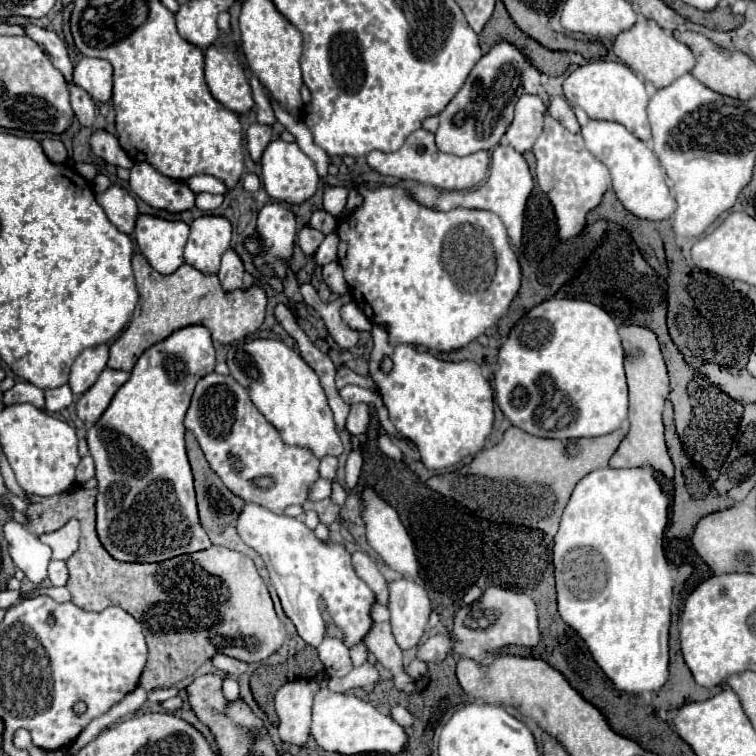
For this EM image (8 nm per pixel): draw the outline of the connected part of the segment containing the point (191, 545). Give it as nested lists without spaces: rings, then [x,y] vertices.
[[[190,325],[174,331],[136,361],[130,379],[118,389],[110,407],[88,431],[88,447],[96,463],[98,481],[96,531],[100,543],[116,561],[160,563],[212,547],[206,529],[198,521],[192,471],[186,457],[184,415],[196,383],[214,371],[214,363],[214,345],[206,327]]]

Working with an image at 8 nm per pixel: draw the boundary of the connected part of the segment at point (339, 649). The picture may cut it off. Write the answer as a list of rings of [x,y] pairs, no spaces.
[[[324,639],[322,645],[318,647],[318,655],[320,655],[320,661],[324,663],[326,671],[332,677],[344,677],[344,675],[348,675],[352,671],[350,651],[342,641]]]

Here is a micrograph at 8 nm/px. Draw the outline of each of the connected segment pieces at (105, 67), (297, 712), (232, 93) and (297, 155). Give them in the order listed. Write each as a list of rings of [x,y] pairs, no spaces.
[[[82,57],[74,67],[74,83],[86,89],[94,101],[108,103],[112,97],[112,65],[106,59]]]
[[[300,679],[282,685],[274,695],[274,709],[280,719],[278,735],[284,743],[306,747],[310,735],[312,699],[318,693],[314,679]]]
[[[210,45],[204,51],[204,57],[206,83],[212,97],[236,115],[250,113],[250,109],[254,107],[254,99],[238,55],[230,53],[226,47]]]
[[[282,139],[272,141],[260,159],[260,166],[261,181],[263,187],[266,187],[266,193],[280,203],[302,205],[316,193],[316,187],[320,181],[320,177],[316,173],[316,165],[308,155],[304,155],[300,151],[300,147],[296,143],[286,143]]]

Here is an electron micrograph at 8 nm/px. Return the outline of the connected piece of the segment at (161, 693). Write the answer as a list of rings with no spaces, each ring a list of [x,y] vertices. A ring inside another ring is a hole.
[[[173,687],[168,689],[157,689],[148,693],[148,700],[152,702],[163,702],[178,695],[179,690]]]

